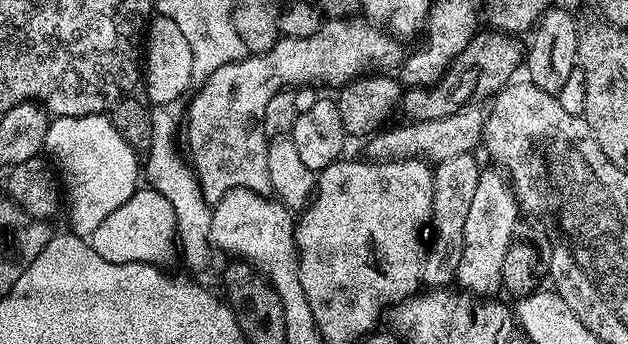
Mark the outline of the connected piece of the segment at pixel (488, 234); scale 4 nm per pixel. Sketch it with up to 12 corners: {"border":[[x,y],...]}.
{"border":[[481,169],[456,282],[496,296],[522,211],[511,181]]}

